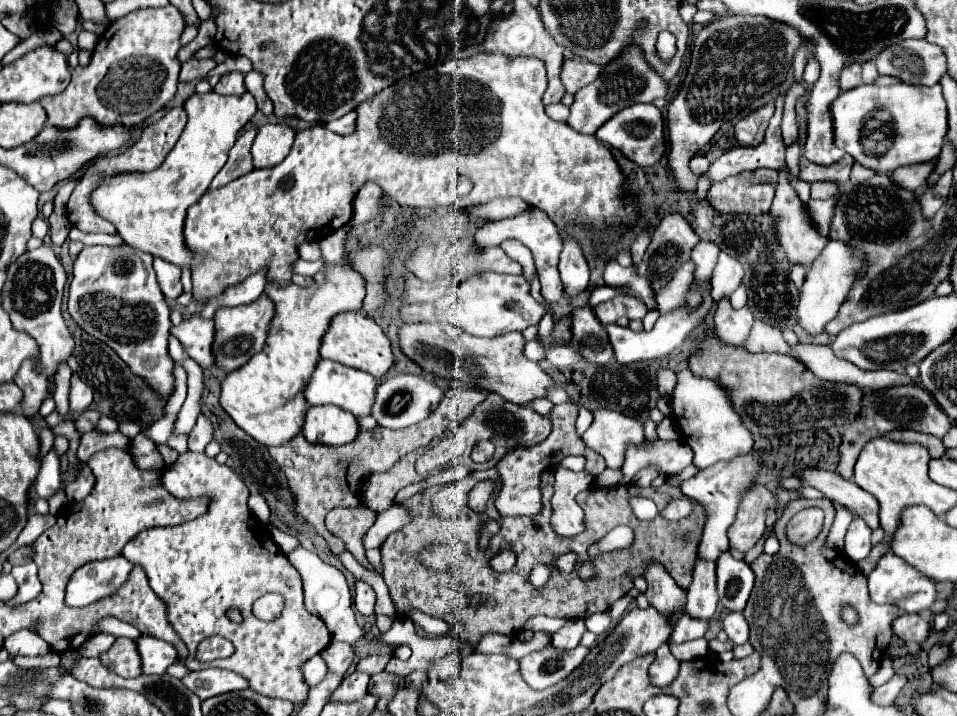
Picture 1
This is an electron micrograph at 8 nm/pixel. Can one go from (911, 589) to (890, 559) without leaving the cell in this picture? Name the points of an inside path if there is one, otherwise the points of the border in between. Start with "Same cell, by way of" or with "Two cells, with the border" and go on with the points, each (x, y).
Same cell, by way of (897, 576)

